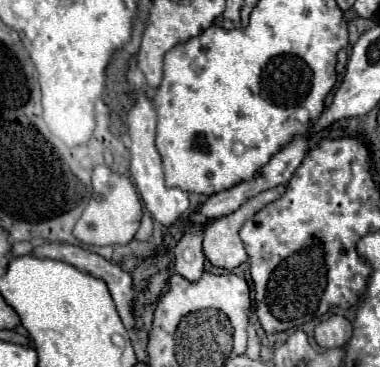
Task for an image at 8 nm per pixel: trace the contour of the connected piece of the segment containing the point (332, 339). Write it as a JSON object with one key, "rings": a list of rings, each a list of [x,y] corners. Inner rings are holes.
{"rings":[[[333,315],[315,327],[315,341],[323,349],[343,347],[353,335],[353,325],[343,315]]]}

